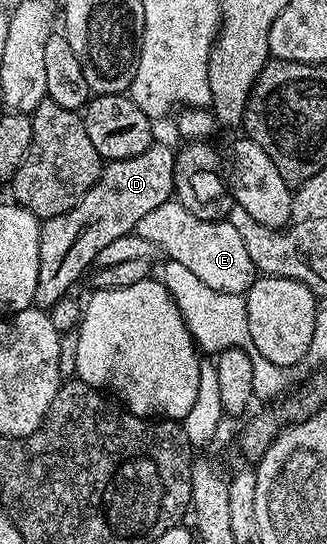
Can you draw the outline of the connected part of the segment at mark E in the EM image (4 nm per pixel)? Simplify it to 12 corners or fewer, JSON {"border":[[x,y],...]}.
{"border":[[172,198],[136,229],[201,282],[244,294],[256,279],[229,219]]}

